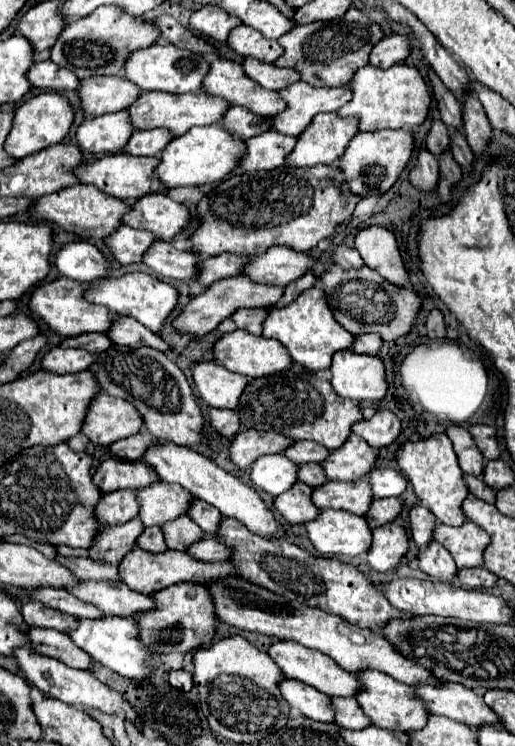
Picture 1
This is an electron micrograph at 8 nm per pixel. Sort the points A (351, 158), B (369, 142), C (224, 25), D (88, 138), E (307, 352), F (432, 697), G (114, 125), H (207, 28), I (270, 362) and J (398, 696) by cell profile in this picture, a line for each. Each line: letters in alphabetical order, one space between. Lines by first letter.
A B
C H
D G
E
F
I
J

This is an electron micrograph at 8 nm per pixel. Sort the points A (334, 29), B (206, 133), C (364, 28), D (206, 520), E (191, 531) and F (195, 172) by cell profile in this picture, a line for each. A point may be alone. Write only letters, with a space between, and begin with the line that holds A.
A C
B F
D
E

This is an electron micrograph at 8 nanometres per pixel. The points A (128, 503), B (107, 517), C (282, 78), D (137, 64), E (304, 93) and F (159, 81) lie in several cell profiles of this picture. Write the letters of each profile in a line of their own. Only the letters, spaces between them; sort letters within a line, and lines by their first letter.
A B
C
D F
E

